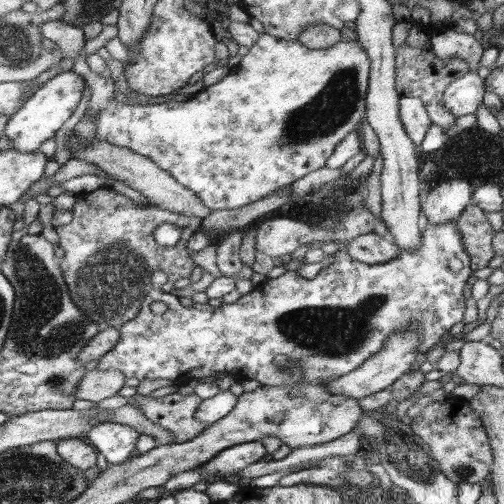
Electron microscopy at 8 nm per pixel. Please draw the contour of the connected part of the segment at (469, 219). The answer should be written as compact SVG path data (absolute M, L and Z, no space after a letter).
M474 204L468 205L456 219L456 227L464 240L464 249L471 256L471 268L477 271L488 267L496 256L492 239L497 231L486 220L484 209Z

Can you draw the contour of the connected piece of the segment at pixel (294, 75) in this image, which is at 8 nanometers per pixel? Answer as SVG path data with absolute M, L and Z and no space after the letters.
M46 22L40 28L63 52L63 59L74 58L73 71L84 77L90 90L85 114L90 114L99 140L129 148L153 160L179 183L195 192L212 210L246 207L247 204L271 195L284 185L302 179L325 166L336 145L366 118L366 96L370 83L371 60L356 40L343 38L331 48L312 50L299 40L279 40L261 34L239 65L225 78L204 87L185 101L169 100L162 104L131 105L114 99L115 83L107 75L90 70L80 50L85 43L83 28L64 22Z

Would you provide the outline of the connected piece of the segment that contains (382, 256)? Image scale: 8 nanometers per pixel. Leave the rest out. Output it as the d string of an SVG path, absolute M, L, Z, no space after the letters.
M377 233L361 234L346 245L348 256L363 264L383 264L400 255L400 248L388 237Z

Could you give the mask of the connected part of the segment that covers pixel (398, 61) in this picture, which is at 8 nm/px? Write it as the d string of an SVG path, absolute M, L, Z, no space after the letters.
M431 42L426 48L412 48L404 43L395 51L395 86L398 94L419 98L426 106L433 124L442 129L450 129L455 125L457 117L444 107L444 92L452 82L469 72L469 65L462 58L437 58L431 50Z

